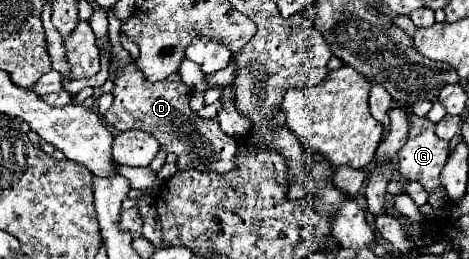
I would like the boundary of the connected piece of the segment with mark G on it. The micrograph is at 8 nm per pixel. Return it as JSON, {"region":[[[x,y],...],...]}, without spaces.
{"region":[[[411,115],[409,139],[397,153],[399,173],[407,181],[419,181],[427,193],[435,193],[443,189],[439,175],[449,151],[449,143],[435,135],[435,125],[431,121]]]}

